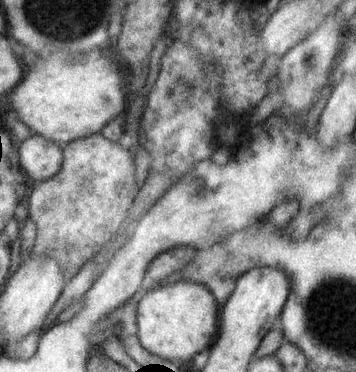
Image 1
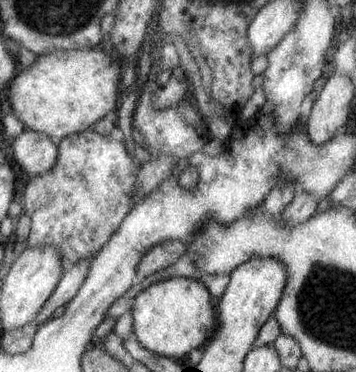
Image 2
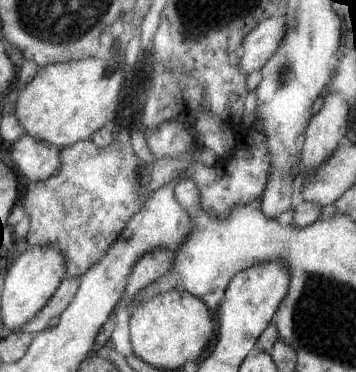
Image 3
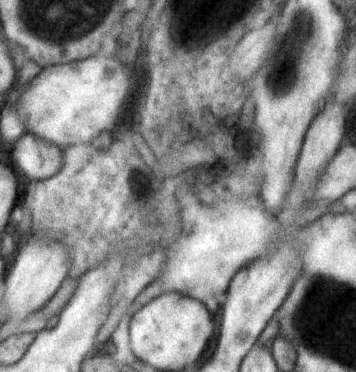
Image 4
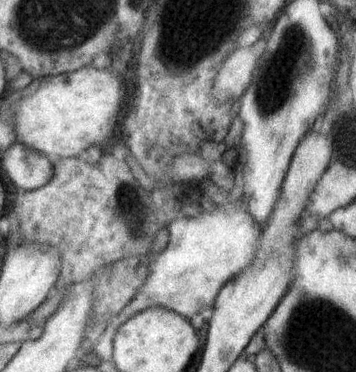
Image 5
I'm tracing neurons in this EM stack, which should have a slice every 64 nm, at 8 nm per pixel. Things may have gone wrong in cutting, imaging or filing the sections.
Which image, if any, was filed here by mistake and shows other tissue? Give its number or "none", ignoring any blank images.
none

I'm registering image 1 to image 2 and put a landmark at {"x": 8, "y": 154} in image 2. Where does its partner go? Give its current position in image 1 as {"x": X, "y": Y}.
{"x": 15, "y": 158}

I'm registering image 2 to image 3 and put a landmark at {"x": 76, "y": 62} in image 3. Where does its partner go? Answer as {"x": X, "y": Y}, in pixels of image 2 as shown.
{"x": 76, "y": 54}

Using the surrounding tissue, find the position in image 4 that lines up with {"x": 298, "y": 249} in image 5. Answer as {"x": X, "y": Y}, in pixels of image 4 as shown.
{"x": 312, "y": 232}

